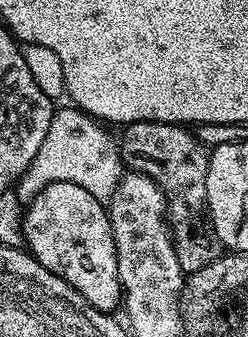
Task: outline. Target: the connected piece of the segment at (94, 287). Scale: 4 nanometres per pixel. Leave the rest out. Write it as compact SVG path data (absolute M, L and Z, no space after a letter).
M50 183L25 206L22 215L25 246L40 264L61 276L93 308L114 311L123 297L117 276L117 248L113 244L107 206L73 183Z

